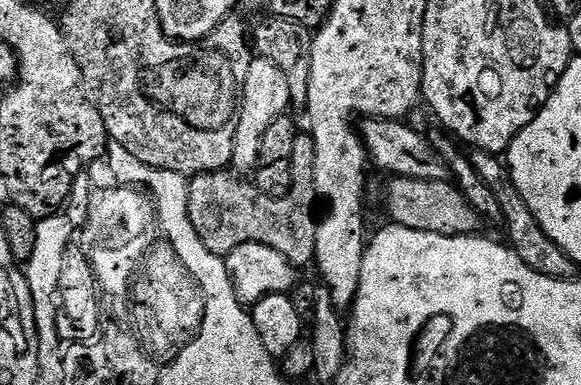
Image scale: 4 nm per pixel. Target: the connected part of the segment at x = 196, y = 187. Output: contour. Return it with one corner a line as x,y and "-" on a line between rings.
298,134
293,141
293,187
283,199
258,197
256,194
245,199
243,192
229,191
234,176
225,169
206,171
204,175
194,175
188,180
191,223
211,253
225,257
239,245
258,243
283,253
283,257
298,269
314,262
319,218
315,193
315,141
312,134
304,134

